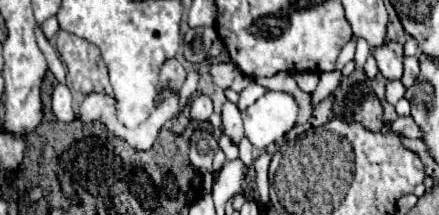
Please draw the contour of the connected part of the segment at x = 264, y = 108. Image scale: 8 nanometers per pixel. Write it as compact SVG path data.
M268 91L254 105L242 111L246 139L256 149L266 149L296 125L298 105L288 93Z

